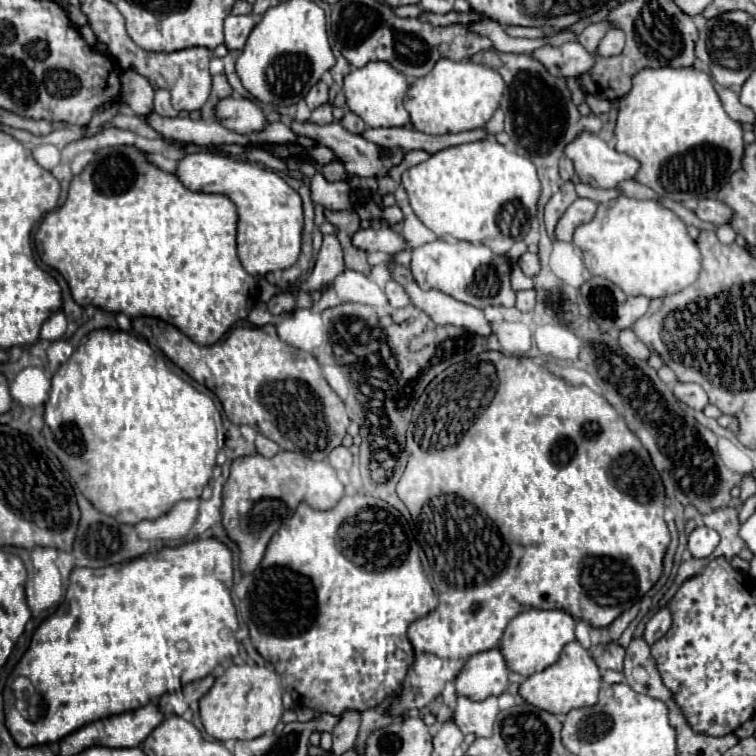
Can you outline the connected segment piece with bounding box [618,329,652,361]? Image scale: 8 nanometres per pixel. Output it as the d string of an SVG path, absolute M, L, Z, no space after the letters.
M630 329L620 331L618 343L620 343L620 347L622 347L630 357L634 357L634 359L638 359L638 361L648 361L650 355L652 355L652 351L650 351Z

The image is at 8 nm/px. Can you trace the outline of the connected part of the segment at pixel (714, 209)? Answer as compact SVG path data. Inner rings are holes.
M702 199L698 203L698 209L694 211L702 221L710 221L714 225L722 225L728 223L732 217L730 207L726 207L722 201L718 199Z

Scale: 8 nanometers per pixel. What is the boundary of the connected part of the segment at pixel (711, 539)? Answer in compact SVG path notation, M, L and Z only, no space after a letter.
M696 527L690 537L688 537L688 551L696 557L696 559L704 559L710 557L712 551L716 549L720 537L714 529L710 527Z

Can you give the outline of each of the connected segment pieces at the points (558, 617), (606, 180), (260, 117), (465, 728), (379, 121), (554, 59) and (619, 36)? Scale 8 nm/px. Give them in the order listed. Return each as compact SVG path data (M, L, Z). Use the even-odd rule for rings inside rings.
M528 609L516 615L502 637L500 653L506 657L506 665L510 665L512 673L530 677L532 673L544 671L548 665L556 663L560 651L566 643L574 641L574 625L576 619L564 611L544 611L544 609Z
M588 131L578 133L578 137L574 141L570 141L570 145L566 145L564 153L566 153L568 159L572 159L574 171L580 177L580 181L586 183L586 185L598 187L598 189L614 189L620 181L634 179L634 175L636 175L636 171L640 167L636 159L632 159L632 157L628 157L624 153L618 153L616 149L606 145L598 135L588 133Z
M224 97L216 105L216 119L226 129L236 133L256 133L262 131L266 125L264 113L258 105L244 97Z
M458 697L452 721L464 735L474 733L476 737L490 737L496 715L498 715L496 697L488 697L484 701L470 701L466 697Z
M370 61L362 69L354 69L344 79L346 105L352 113L362 117L366 127L402 127L402 125L406 125L410 121L410 115L402 105L406 91L408 91L408 79L382 61Z
M570 41L560 47L540 47L532 57L542 61L554 77L580 77L594 67L594 55L578 45L578 41Z
M614 27L602 37L596 53L600 57L612 57L612 55L620 55L622 49L624 49L624 33L622 33L622 29Z

